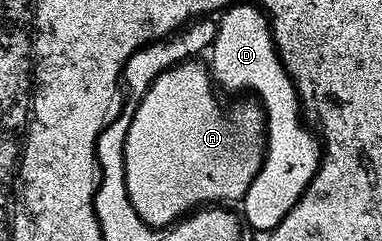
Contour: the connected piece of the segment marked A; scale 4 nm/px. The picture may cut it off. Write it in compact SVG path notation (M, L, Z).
M181 61L174 67L168 67L160 75L153 79L148 86L148 92L144 94L144 107L140 107L140 115L136 115L136 120L132 122L132 135L128 135L128 148L124 154L126 170L128 171L128 187L132 187L132 199L136 199L136 207L144 211L144 219L152 219L152 223L164 223L164 219L172 219L176 211L186 213L186 209L191 207L199 208L200 203L224 203L227 199L240 201L247 196L250 185L258 173L258 169L264 160L264 148L266 146L266 132L264 129L264 108L251 98L244 97L241 103L236 103L228 112L224 112L222 104L216 100L218 96L217 88L210 74L209 68L204 67L200 61Z

